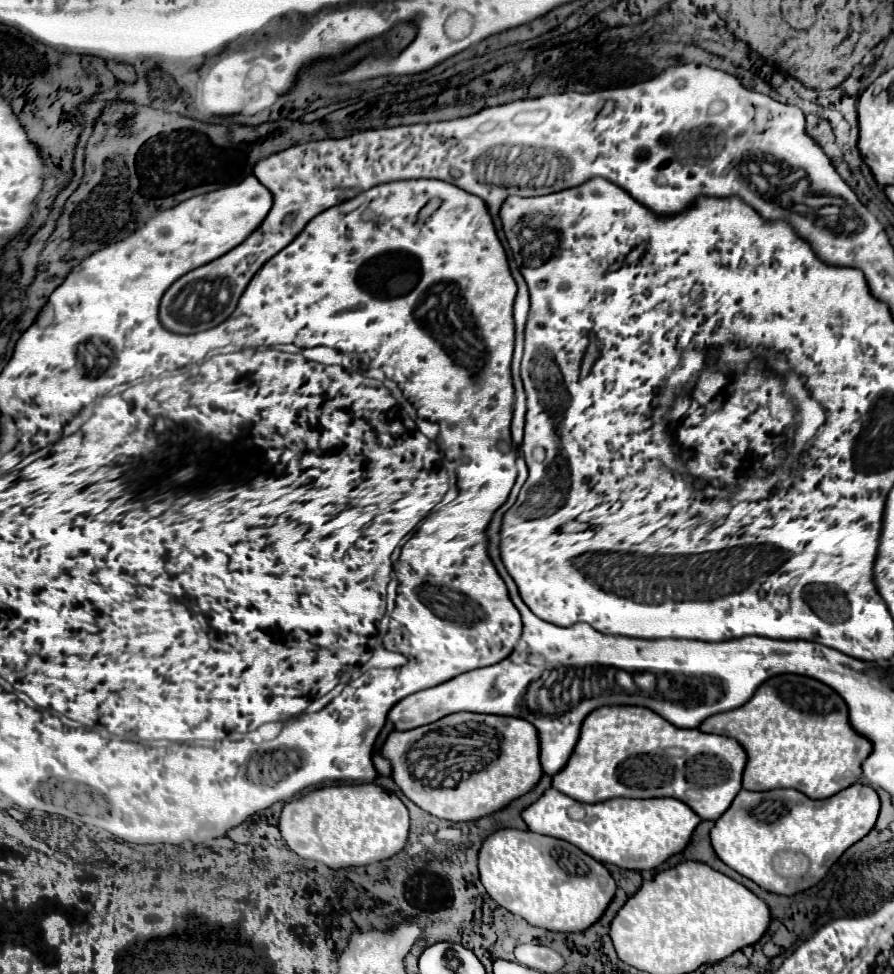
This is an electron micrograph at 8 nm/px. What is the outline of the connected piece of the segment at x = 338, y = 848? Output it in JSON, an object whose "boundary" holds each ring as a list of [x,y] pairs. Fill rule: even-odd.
{"boundary":[[[339,784],[339,786],[323,786],[311,790],[299,800],[291,800],[285,804],[279,820],[279,830],[289,844],[289,848],[305,860],[321,862],[329,868],[347,868],[347,866],[365,866],[385,858],[395,856],[407,842],[409,834],[409,812],[405,804],[389,790],[377,784]]]}

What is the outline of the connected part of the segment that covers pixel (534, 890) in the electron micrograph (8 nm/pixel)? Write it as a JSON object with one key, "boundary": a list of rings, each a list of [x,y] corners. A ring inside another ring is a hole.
{"boundary":[[[517,828],[497,830],[483,842],[479,878],[499,906],[551,932],[587,930],[601,918],[615,894],[615,880],[601,862],[565,840]]]}

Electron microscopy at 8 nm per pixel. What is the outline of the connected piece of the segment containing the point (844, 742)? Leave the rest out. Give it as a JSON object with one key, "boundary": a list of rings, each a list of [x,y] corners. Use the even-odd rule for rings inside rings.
{"boundary":[[[779,674],[759,686],[755,696],[741,708],[715,714],[707,718],[699,730],[711,734],[723,734],[741,742],[747,752],[747,766],[743,772],[745,790],[773,790],[795,788],[809,798],[829,798],[839,790],[861,780],[861,764],[871,754],[873,744],[853,730],[849,722],[849,708],[845,700],[835,694],[827,684],[799,674]]]}

